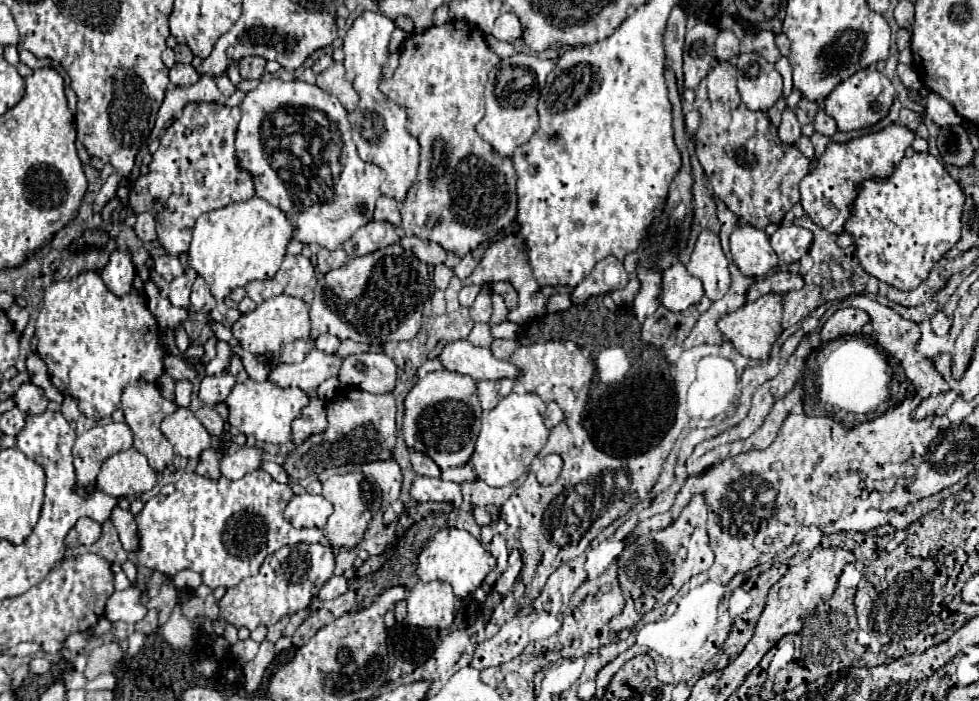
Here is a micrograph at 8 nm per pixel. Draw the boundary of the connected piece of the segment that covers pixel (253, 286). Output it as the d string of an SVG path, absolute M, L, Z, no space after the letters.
M286 255L278 273L266 281L250 281L246 285L246 295L254 303L262 303L274 295L286 293L310 305L316 281L316 271L310 259L302 255Z

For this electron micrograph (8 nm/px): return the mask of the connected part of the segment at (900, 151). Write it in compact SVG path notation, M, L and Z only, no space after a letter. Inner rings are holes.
M892 123L882 131L866 133L862 137L846 141L846 143L830 143L826 147L824 155L810 169L810 173L800 181L800 195L802 195L800 203L806 211L806 215L822 229L826 229L830 233L842 233L844 223L850 217L852 203L856 199L856 185L870 177L876 177L876 179L890 177L894 167L904 157L906 147L912 145L914 137L916 135L908 127ZM824 205L834 211L834 217L830 219L830 223L826 227L824 227Z

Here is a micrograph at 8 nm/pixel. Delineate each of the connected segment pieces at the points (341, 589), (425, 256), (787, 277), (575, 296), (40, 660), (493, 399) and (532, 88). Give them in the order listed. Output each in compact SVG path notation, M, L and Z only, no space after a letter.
M334 575L334 577L320 589L318 597L320 597L322 601L332 601L332 599L336 599L338 595L342 595L342 593L346 593L346 591L348 591L348 579L346 579L344 575Z
M402 237L400 245L410 249L420 261L424 261L428 265L440 265L440 263L446 261L446 251L438 243L424 241L424 239L418 239L418 237Z
M776 271L772 273L770 277L762 277L762 279L756 279L756 283L750 285L748 289L748 295L746 295L746 301L752 303L756 301L758 297L766 295L766 293L788 293L792 289L800 289L804 285L802 281L802 275L798 273L790 273L790 271Z
M608 256L602 259L590 277L586 277L580 285L574 287L572 291L572 303L580 305L588 301L590 297L604 295L626 286L630 279L622 261L614 256Z
M38 655L38 657L32 657L32 661L28 663L28 667L30 667L30 673L42 675L42 673L46 673L50 669L50 661L46 657Z
M498 379L498 381L478 381L476 385L478 385L478 397L484 413L494 409L502 401L502 397L506 397L510 391L511 393L530 393L520 384L519 379L515 384L512 379Z
M518 53L508 59L502 59L498 67L490 71L488 83L486 83L486 115L476 125L478 135L488 141L494 151L502 157L512 157L514 151L528 143L532 133L538 129L538 113L536 103L540 89L546 81L546 75L554 69L554 61L540 59L536 55Z

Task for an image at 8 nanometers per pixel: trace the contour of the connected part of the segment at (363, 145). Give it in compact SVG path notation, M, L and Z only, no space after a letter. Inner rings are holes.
M364 11L358 15L344 37L344 69L346 79L354 85L360 95L358 107L348 113L348 121L352 125L352 137L358 147L358 155L362 161L376 163L386 171L386 181L382 183L380 191L386 197L396 199L398 203L404 201L408 189L412 187L416 173L418 173L418 139L414 139L406 131L406 109L398 103L390 101L380 91L380 81L384 79L384 65L388 59L388 43L394 31L394 21L384 17L382 13Z

